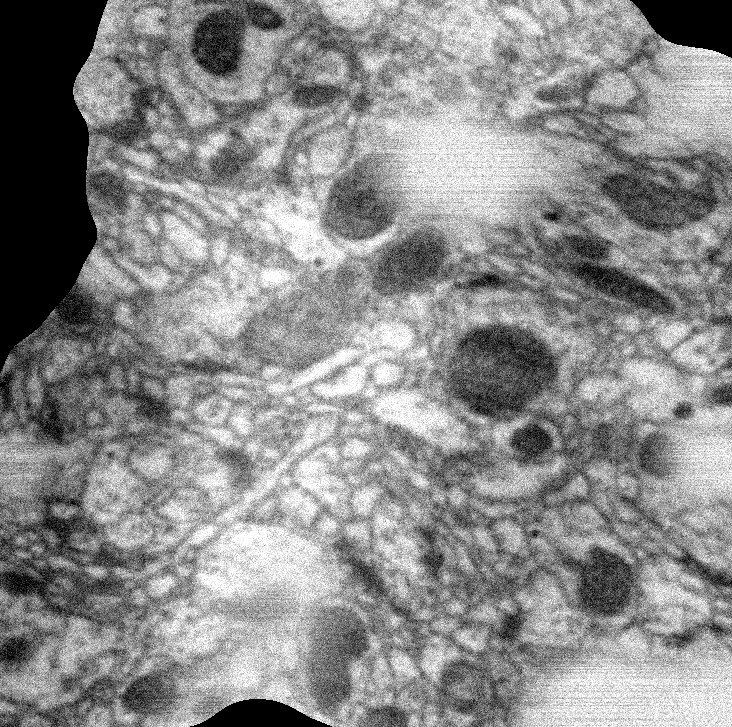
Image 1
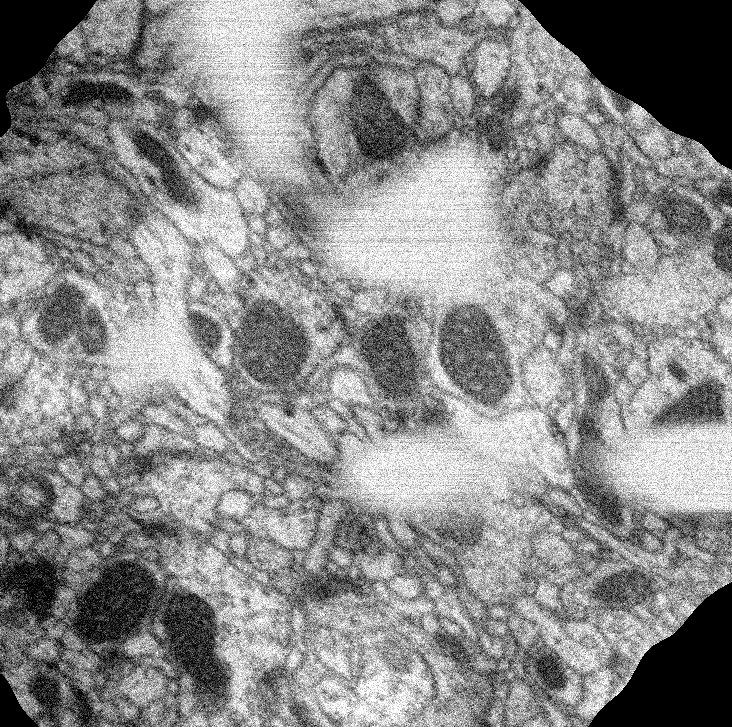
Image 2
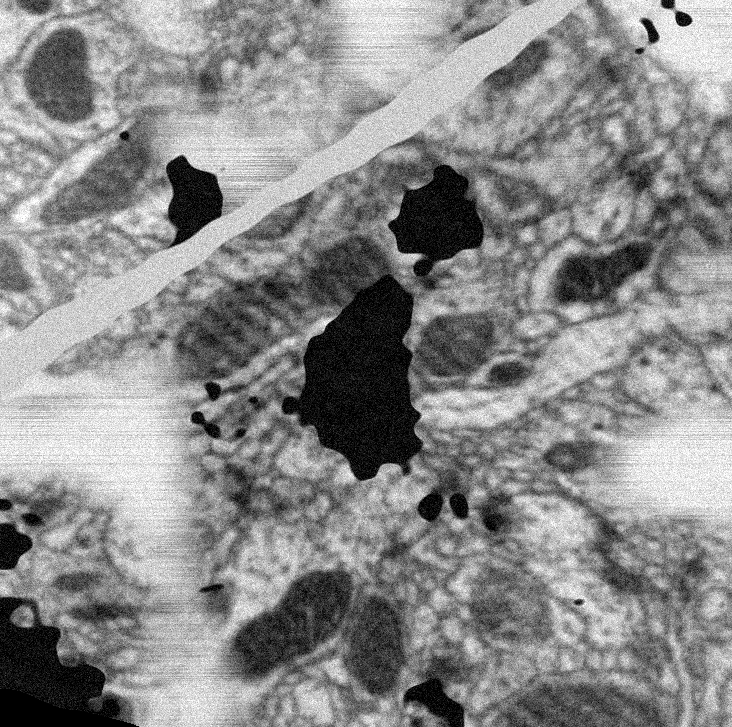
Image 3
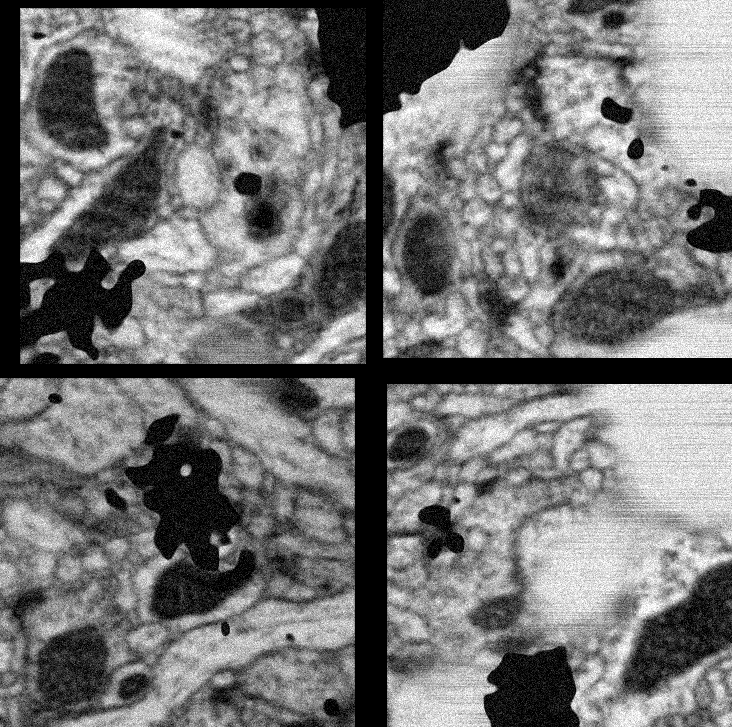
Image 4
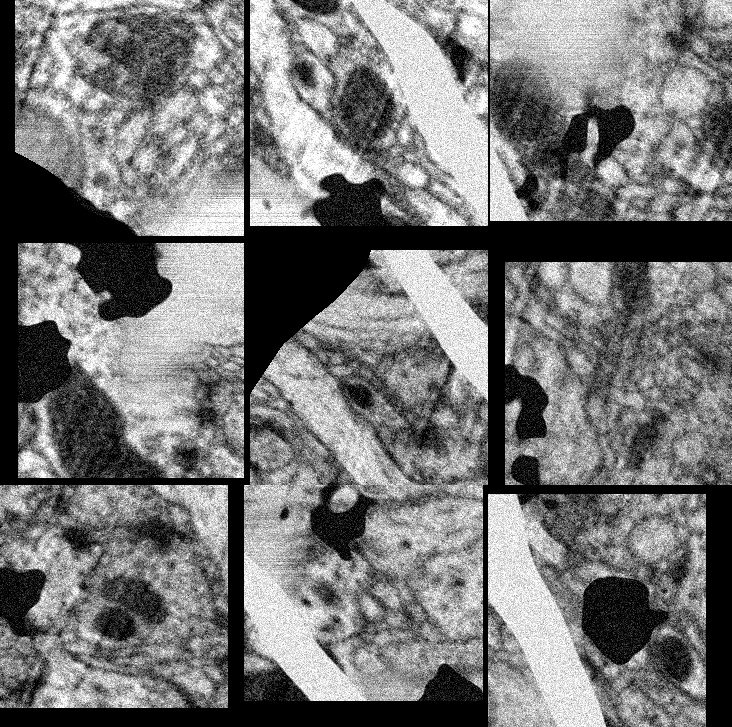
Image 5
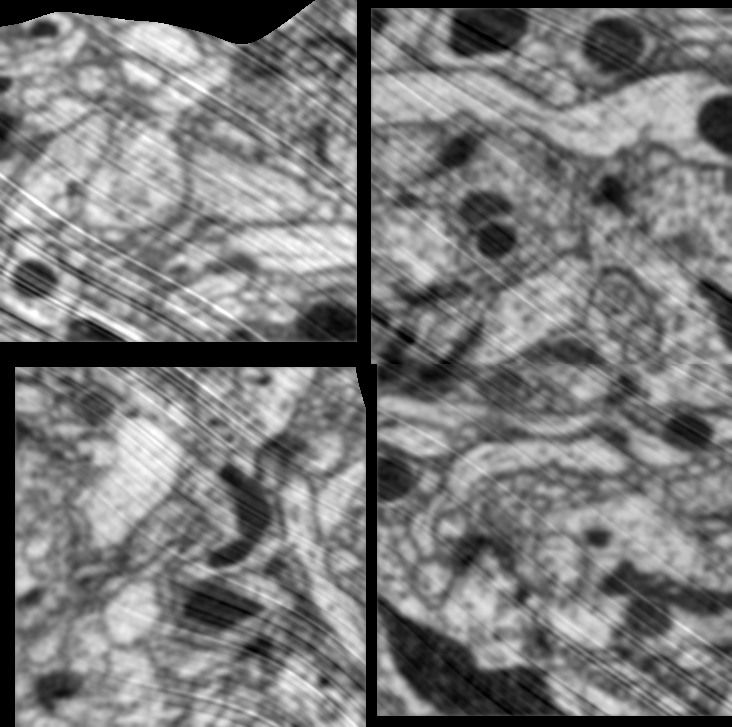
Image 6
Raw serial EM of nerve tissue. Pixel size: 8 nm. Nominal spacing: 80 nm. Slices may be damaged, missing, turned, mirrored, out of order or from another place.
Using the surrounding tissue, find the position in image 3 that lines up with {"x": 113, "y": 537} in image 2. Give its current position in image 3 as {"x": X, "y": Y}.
{"x": 412, "y": 576}

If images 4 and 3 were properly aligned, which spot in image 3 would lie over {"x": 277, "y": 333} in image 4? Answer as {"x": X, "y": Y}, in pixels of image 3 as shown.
{"x": 261, "y": 315}

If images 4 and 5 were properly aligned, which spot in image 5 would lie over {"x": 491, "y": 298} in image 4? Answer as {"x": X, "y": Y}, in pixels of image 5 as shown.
{"x": 153, "y": 192}

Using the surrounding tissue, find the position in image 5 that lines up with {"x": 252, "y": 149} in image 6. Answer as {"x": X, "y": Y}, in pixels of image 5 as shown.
{"x": 590, "y": 405}

